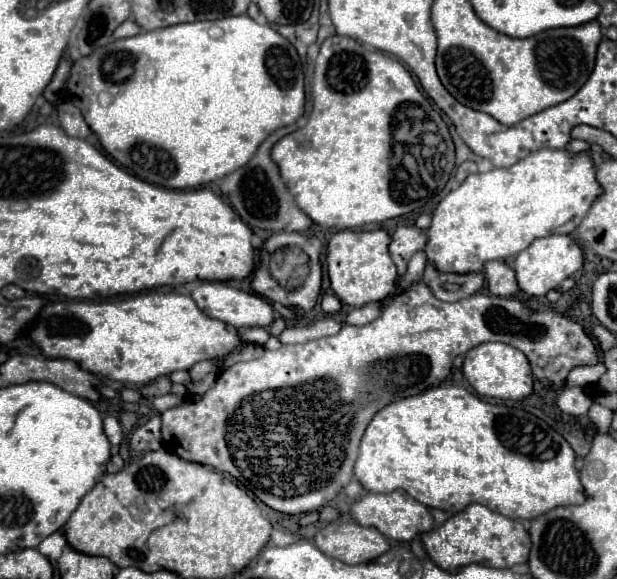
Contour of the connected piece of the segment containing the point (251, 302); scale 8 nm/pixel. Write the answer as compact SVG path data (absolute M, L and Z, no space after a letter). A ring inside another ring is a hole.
M204 282L192 292L194 302L210 318L222 320L234 328L270 326L274 320L274 310L268 300L242 292L222 282Z

